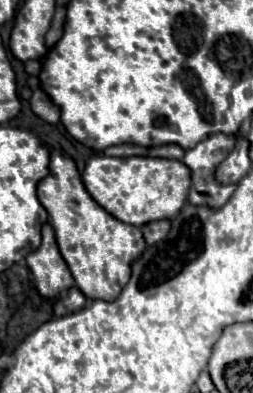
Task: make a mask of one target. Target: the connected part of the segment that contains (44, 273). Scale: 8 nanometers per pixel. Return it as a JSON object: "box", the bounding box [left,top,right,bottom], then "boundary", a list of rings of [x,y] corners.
{"box":[27,224,75,300],"boundary":[[[51,224],[43,226],[43,242],[35,252],[27,256],[27,266],[31,268],[37,290],[45,300],[59,298],[67,288],[73,288],[75,284],[57,248],[57,240]]]}

